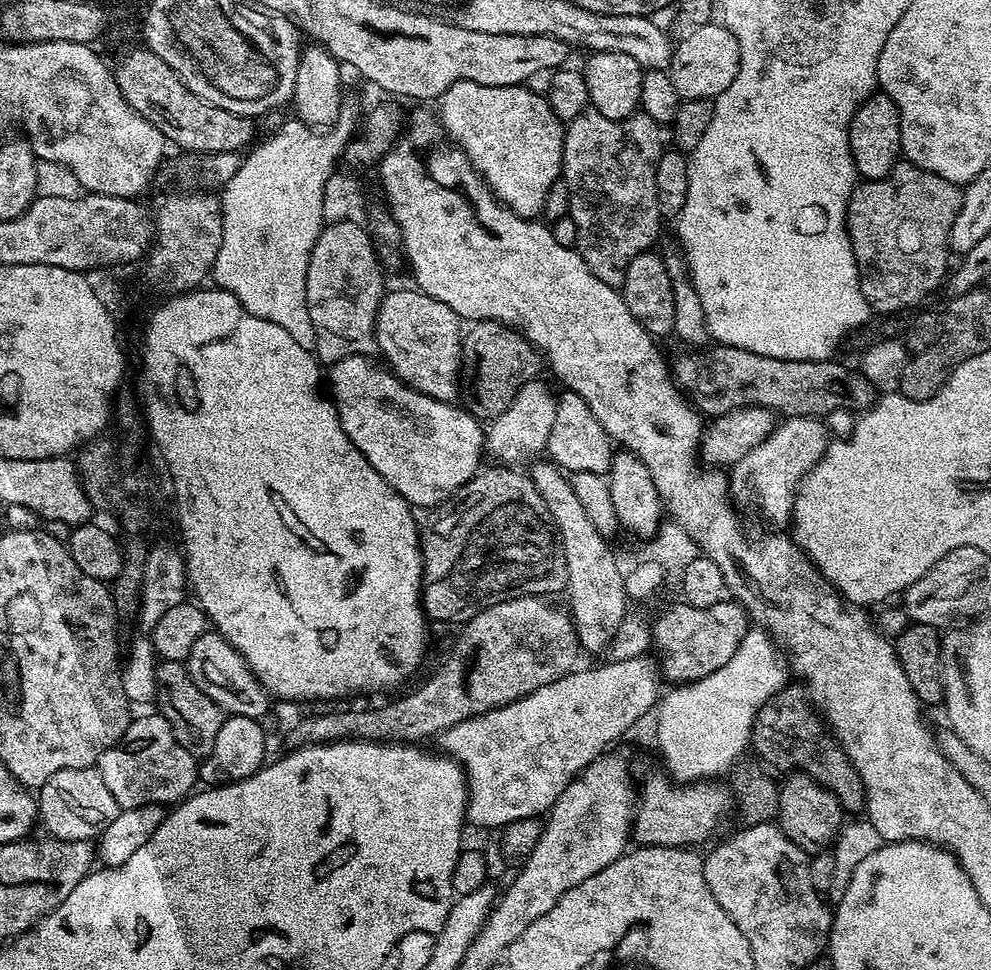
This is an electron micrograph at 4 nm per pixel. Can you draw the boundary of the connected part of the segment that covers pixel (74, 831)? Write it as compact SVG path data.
M95 767L58 770L38 789L38 820L49 837L57 840L95 841L101 832L114 822L117 814L114 794L102 782L102 774Z

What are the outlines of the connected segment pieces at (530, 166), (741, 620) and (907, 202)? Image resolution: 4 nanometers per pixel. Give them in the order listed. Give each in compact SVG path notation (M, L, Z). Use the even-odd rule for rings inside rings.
M454 82L438 101L438 119L448 139L468 155L474 170L488 183L492 195L524 220L539 217L544 211L546 190L561 179L564 167L565 121L559 120L548 105L547 95L531 92L528 86L478 86L478 82Z
M725 598L709 608L695 608L677 602L655 621L651 621L651 643L660 651L658 667L665 681L673 680L673 685L690 684L701 680L706 674L714 674L721 666L726 666L734 658L734 650L742 646L750 621L742 605Z
M907 162L896 163L890 174L877 180L861 179L852 189L846 214L848 237L858 266L862 294L873 313L915 309L920 306L915 304L922 303L939 284L941 287L945 283L950 272L948 239L963 197L961 185L946 182L946 178L938 178L938 174Z

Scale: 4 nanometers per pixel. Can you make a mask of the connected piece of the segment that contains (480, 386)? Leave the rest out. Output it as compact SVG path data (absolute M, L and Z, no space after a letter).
M493 320L469 323L460 342L463 407L481 422L498 419L510 402L514 402L514 394L541 375L540 364L542 368L542 357L535 344L524 339L517 329L507 328Z

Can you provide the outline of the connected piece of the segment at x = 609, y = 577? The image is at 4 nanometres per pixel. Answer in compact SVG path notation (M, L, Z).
M551 462L534 465L530 475L538 494L542 494L542 502L546 502L546 510L550 510L550 518L566 558L567 607L570 609L572 625L576 628L576 639L585 653L600 652L603 648L605 651L629 611L630 599L624 589L625 573L608 545L611 544L609 537L594 530L594 522L590 522L586 509L578 503L569 477Z

